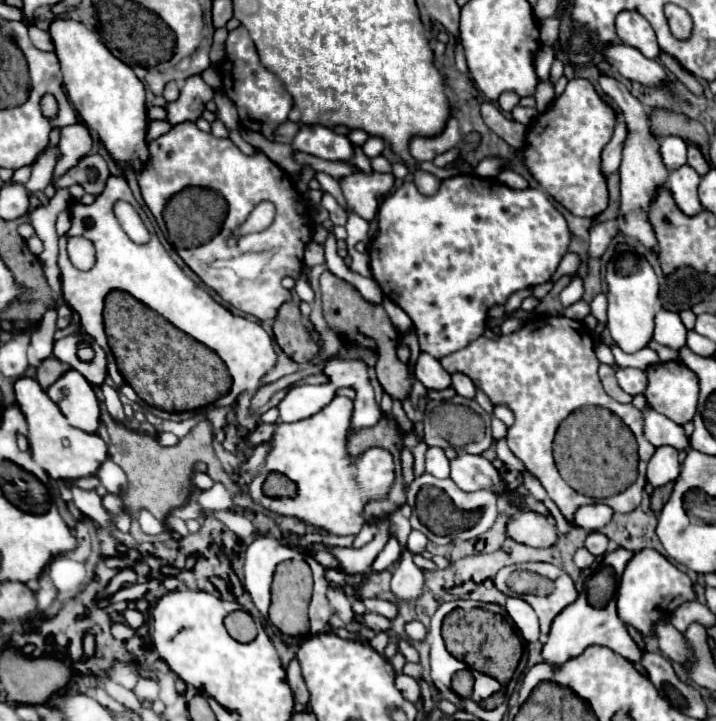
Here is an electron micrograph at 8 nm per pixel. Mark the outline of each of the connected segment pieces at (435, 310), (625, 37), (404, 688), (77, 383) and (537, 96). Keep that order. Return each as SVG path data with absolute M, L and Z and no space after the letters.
M458 174L458 176L442 180L442 186L440 186L440 190L434 196L420 194L412 182L404 182L396 192L388 194L384 198L382 206L380 206L380 212L378 212L378 234L370 242L368 254L370 254L372 276L380 284L382 292L412 318L414 330L418 328L416 332L418 332L420 348L424 352L432 354L434 358L442 358L442 356L446 356L450 352L456 352L456 350L464 348L474 338L482 336L482 332L484 332L484 320L486 320L486 314L488 314L488 310L492 306L504 304L512 292L518 292L522 288L530 288L530 286L538 286L538 284L548 282L550 276L556 272L560 260L568 252L568 244L570 244L570 230L566 226L566 220L552 206L552 202L548 200L548 196L544 192L540 192L536 188L514 190L514 188L508 188L506 184L494 180L494 178L488 180L488 178L476 178L476 176L468 176L468 174Z
M620 12L616 16L616 34L620 42L638 48L646 58L658 58L660 48L650 22L638 12Z
M398 674L396 676L396 688L402 692L402 696L410 702L418 702L420 700L420 686L412 676L406 674Z
M70 368L64 378L58 378L46 390L46 394L68 418L70 426L84 432L96 432L100 422L98 400L90 382L78 370Z
M540 82L534 92L534 100L536 100L536 110L544 112L546 106L554 100L554 82Z

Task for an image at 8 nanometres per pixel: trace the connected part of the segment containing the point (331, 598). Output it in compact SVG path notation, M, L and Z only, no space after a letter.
M330 588L330 590L328 590L328 602L330 602L330 606L334 608L334 612L338 614L338 618L344 620L346 624L356 620L356 614L354 614L354 610L352 610L352 606L350 606L350 600L348 600L340 590Z

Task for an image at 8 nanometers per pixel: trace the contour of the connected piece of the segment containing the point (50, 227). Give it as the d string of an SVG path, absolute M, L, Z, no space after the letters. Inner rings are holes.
M56 190L56 196L48 206L38 206L30 212L30 224L34 226L36 234L44 242L44 252L40 254L40 262L44 268L44 276L48 280L48 286L54 290L56 296L62 296L60 290L60 270L58 270L58 234L54 228L56 216L64 210L68 210L70 194L68 190Z

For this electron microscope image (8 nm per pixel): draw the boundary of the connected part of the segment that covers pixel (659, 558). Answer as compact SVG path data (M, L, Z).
M640 550L632 556L628 562L620 586L618 586L618 616L640 630L644 636L652 634L652 624L658 620L668 620L672 612L686 600L694 600L696 594L692 590L692 580L688 574L678 570L674 564L670 564L662 554L656 550Z

